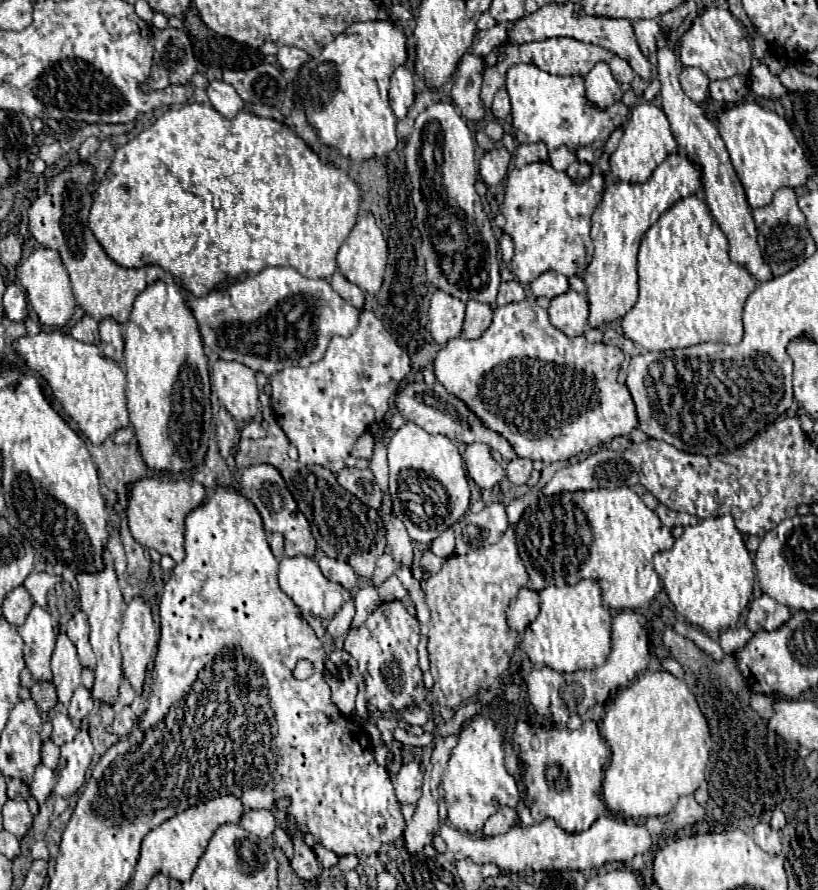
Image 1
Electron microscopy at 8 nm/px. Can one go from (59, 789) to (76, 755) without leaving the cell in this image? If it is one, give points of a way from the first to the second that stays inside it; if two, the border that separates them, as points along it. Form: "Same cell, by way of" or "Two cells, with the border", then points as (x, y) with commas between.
Same cell, by way of (71, 773)

